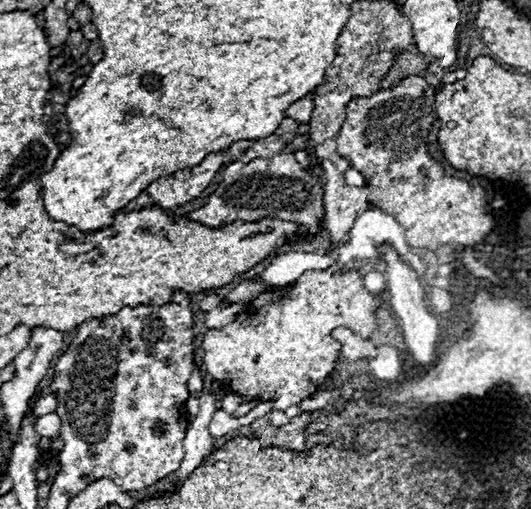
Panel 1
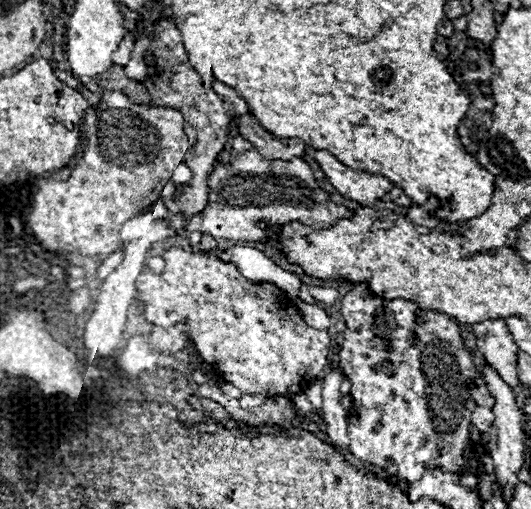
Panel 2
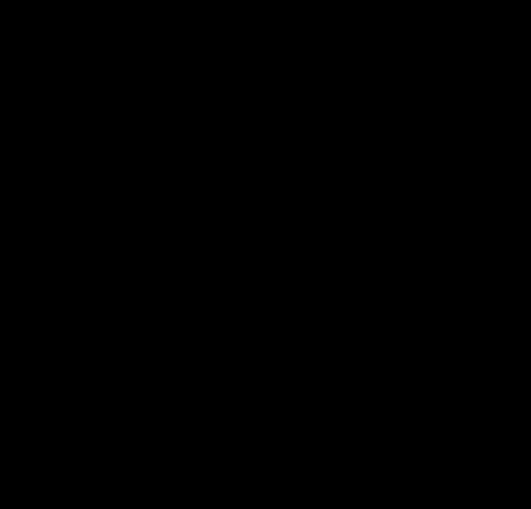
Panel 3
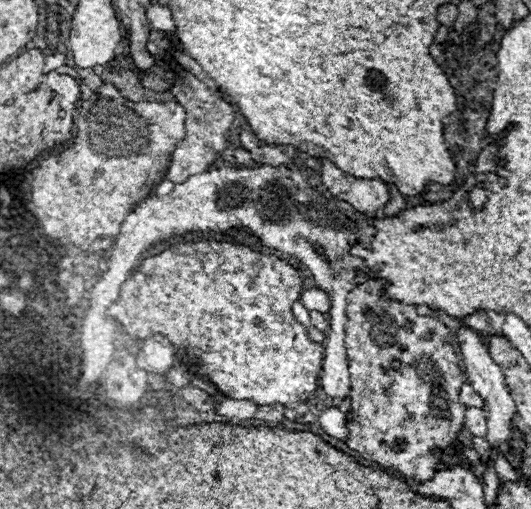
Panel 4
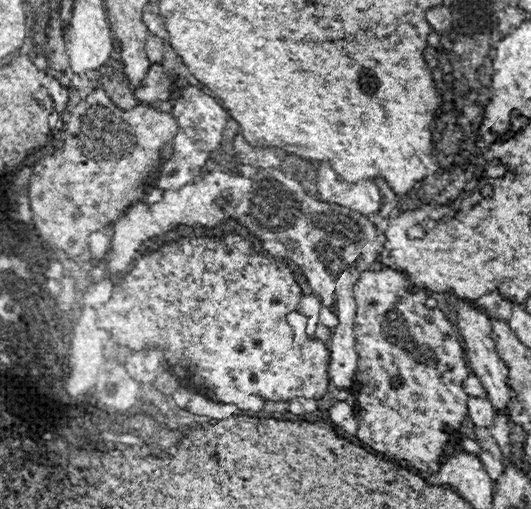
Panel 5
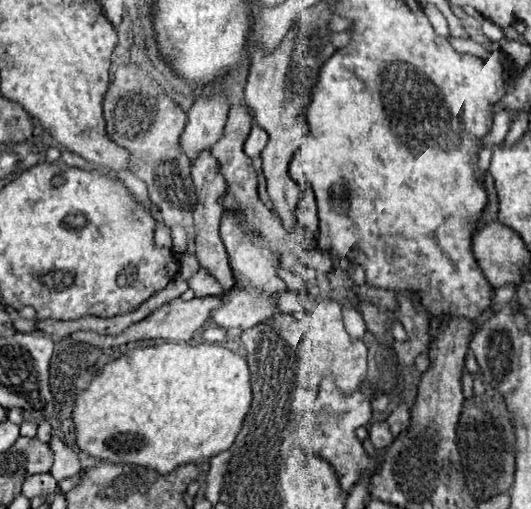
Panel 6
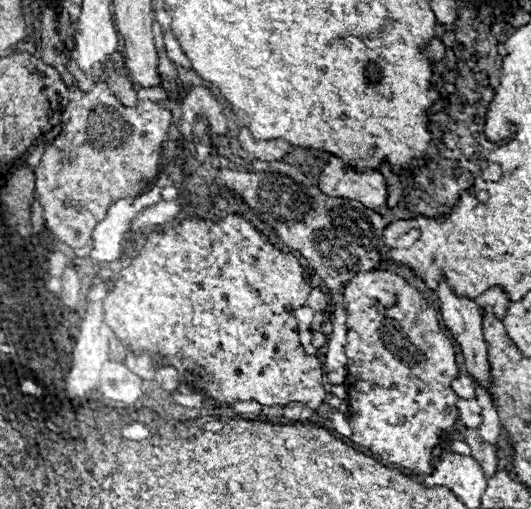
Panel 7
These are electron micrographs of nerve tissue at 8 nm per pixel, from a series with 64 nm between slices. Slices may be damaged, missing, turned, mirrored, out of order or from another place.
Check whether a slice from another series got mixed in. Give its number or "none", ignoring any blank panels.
6

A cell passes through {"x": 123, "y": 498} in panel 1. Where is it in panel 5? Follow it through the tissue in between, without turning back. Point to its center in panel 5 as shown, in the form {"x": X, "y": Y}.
{"x": 465, "y": 472}

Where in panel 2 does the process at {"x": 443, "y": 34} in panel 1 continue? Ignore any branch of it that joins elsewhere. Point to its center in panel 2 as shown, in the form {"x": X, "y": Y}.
{"x": 96, "y": 28}

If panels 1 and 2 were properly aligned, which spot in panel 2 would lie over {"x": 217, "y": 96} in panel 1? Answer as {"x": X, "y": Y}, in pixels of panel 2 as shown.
{"x": 318, "y": 93}

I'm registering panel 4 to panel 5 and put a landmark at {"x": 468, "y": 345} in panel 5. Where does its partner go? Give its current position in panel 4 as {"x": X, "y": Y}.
{"x": 462, "y": 351}

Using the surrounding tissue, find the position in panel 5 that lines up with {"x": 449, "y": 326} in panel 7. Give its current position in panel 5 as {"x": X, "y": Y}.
{"x": 455, "y": 320}

